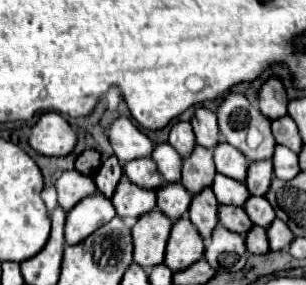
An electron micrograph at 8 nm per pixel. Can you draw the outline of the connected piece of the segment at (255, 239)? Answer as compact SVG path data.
M253 226L253 230L249 230L249 234L245 236L247 242L247 250L251 254L267 254L269 252L269 242L267 242L267 230Z

